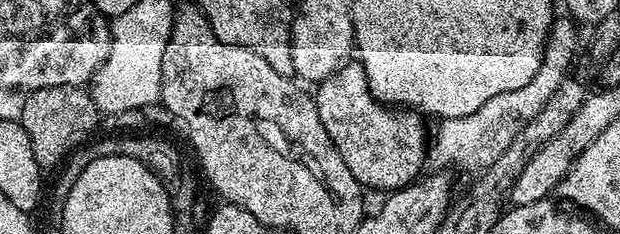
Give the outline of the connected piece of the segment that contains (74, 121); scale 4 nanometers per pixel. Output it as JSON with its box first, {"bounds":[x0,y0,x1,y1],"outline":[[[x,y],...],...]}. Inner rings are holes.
{"bounds":[21,86,101,170],"outline":[[[83,86],[42,88],[36,92],[26,93],[23,98],[21,123],[25,134],[29,134],[29,142],[33,146],[33,158],[37,158],[40,169],[43,170],[58,169],[76,148],[88,143],[90,136],[87,135],[98,126],[99,119],[101,119],[100,110],[93,102],[90,91]]]}

